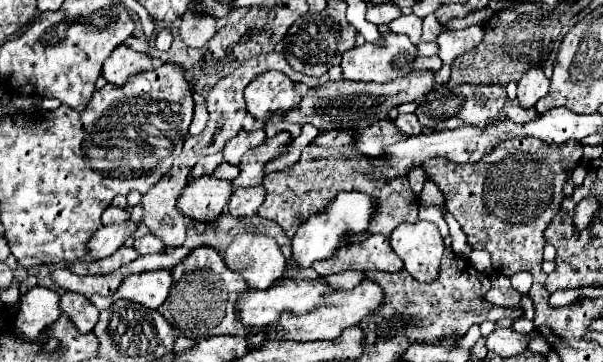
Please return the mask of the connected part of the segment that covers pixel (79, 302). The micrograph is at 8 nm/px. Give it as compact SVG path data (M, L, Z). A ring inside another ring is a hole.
M65 292L65 294L61 296L59 306L61 306L61 310L69 316L69 320L77 326L77 330L79 330L81 334L91 332L93 326L97 324L99 310L97 310L83 294Z

